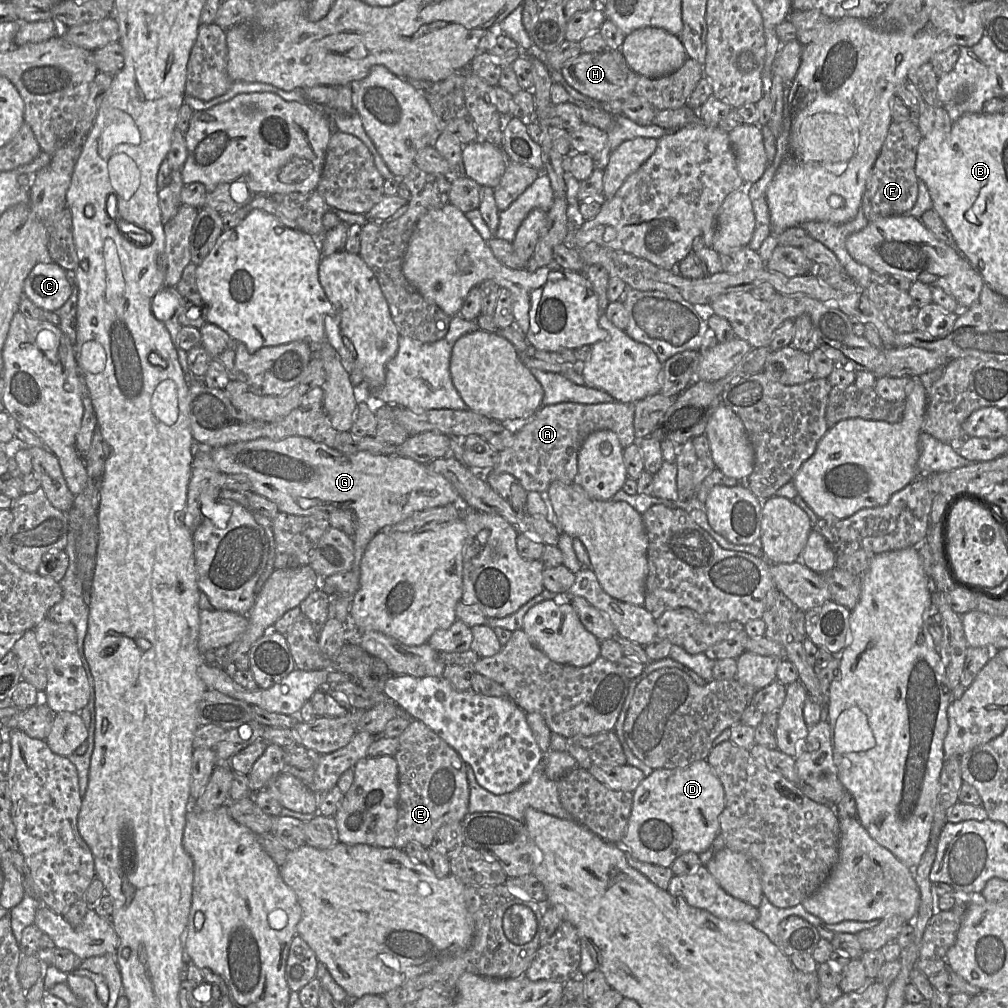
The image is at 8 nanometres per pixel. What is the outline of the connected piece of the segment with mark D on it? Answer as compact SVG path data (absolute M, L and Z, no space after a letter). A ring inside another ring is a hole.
M707 760L695 761L692 764L681 768L654 769L654 771L650 775L646 776L633 792L631 815L629 818L626 834L623 837L622 842L630 848L631 853L640 861L648 862L662 867L670 867L677 857L686 852L695 852L697 854L700 854L707 851L711 847L713 841L720 833L719 817L724 808L724 787Z

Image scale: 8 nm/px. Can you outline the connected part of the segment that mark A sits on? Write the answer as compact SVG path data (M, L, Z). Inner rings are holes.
M561 402L553 405L546 405L542 406L537 413L529 419L529 421L519 430L515 433L514 441L513 443L500 451L500 458L496 465L494 465L492 468L482 468L483 470L490 470L492 473L509 473L512 474L516 479L519 480L522 487L527 491L535 491L539 493L546 493L548 490L550 484L554 481L561 481L565 484L571 484L575 482L575 477L578 472L578 453L579 450L584 443L585 439L593 432L598 430L611 430L618 436L621 445L623 448L635 443L635 430L634 430L634 416L635 416L635 402L603 402L603 403L596 403L596 404L584 404L584 403L576 403L576 402Z

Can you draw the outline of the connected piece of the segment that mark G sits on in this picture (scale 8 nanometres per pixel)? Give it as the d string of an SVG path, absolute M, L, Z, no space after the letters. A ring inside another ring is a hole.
M291 436L280 440L272 440L269 438L258 438L251 441L243 441L237 442L234 444L222 446L222 447L215 447L209 448L208 453L210 454L211 459L214 461L220 472L224 474L245 474L250 482L251 482L251 491L261 496L264 496L274 502L279 512L284 512L292 515L311 515L317 511L327 511L331 512L333 510L342 509L342 510L352 510L356 514L356 531L353 538L354 541L354 562L352 566L352 573L353 573L353 583L351 588L346 594L339 594L339 595L332 595L330 597L329 602L329 618L334 617L343 623L347 616L350 613L350 608L353 602L354 594L359 587L359 579L360 579L360 564L365 553L365 550L369 543L371 542L372 538L382 530L385 526L391 526L397 524L401 521L404 521L408 517L412 516L414 513L418 511L423 511L425 509L434 508L445 506L447 504L456 504L462 507L469 507L464 500L460 497L456 489L453 485L442 475L433 471L429 466L428 463L420 463L418 461L412 460L410 458L401 457L397 455L384 455L384 454L373 454L370 452L357 452L357 453L344 453L333 448L330 448L322 443L316 443L312 441L310 438L301 437L301 436Z

